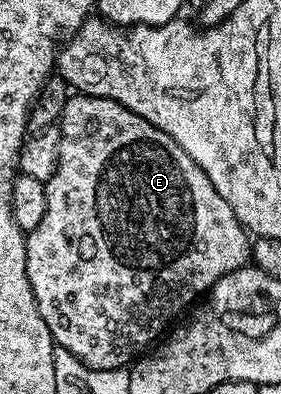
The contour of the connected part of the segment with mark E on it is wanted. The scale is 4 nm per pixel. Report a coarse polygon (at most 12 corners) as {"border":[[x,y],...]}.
{"border":[[63,106],[27,278],[54,345],[124,368],[251,236],[191,154]]}

